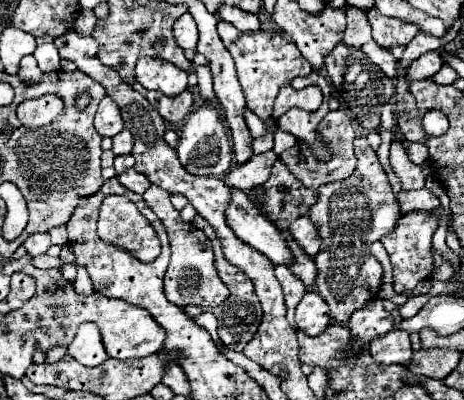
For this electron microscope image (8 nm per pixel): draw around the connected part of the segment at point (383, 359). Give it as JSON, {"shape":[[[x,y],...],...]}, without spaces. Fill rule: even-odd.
{"shape":[[[390,330],[388,334],[374,338],[370,342],[370,356],[378,362],[378,364],[408,364],[410,356],[412,356],[412,348],[410,348],[410,338],[408,332],[402,330]]]}

